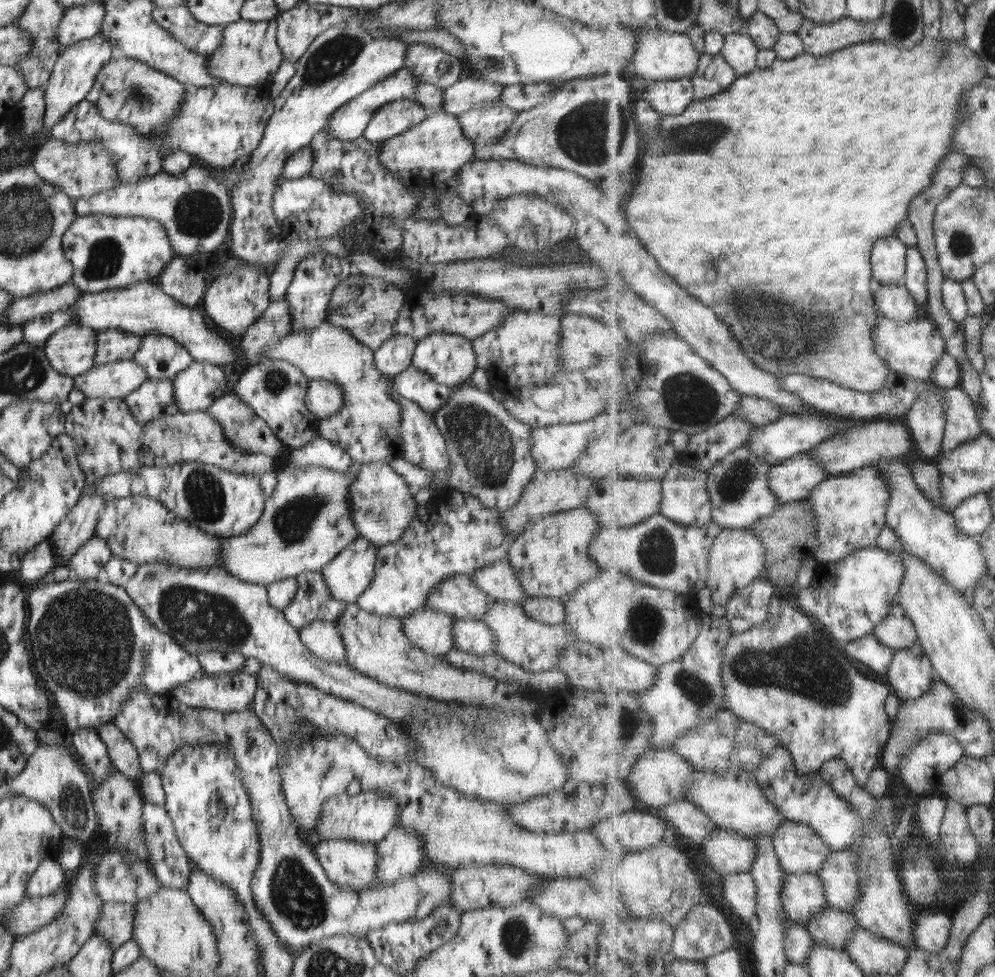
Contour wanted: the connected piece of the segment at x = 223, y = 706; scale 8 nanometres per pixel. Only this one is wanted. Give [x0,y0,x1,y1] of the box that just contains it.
[168,670,257,712]

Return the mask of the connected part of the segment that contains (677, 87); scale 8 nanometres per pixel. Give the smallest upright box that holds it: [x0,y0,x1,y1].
[644,79,697,115]

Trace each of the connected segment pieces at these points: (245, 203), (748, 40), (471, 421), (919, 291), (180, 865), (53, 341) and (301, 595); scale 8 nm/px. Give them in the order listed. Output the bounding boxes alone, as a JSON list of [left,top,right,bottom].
[[229,23,408,273],[724,32,761,75],[393,365,537,510],[904,246,930,304],[141,798,193,892],[43,323,97,378],[282,571,347,631]]

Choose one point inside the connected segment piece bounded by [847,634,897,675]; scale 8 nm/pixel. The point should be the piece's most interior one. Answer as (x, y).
(871, 650)

